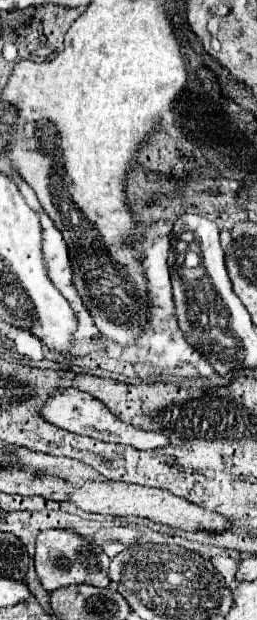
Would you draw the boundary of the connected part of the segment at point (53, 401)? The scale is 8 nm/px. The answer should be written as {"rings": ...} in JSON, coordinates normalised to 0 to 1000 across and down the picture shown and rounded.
{"rings":[[[268,627],[268,631],[214,631],[191,647],[167,653],[160,669],[175,679],[300,698],[300,702],[331,702],[331,705],[362,705],[409,715],[471,715],[471,718],[502,718],[525,724],[603,724],[603,721],[642,721],[650,718],[650,705],[634,698],[595,698],[595,695],[556,695],[556,692],[518,692],[510,685],[486,685],[463,679],[463,673],[440,673],[440,666],[424,666],[424,660],[409,660],[409,653],[393,653],[393,647],[346,640],[346,634],[315,634],[300,627]]]}

